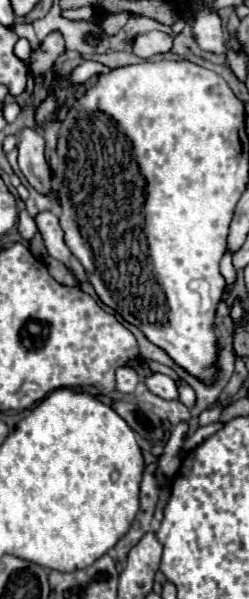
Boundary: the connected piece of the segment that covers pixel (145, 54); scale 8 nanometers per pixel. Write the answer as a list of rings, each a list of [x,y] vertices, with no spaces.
[[[157,30],[139,34],[135,36],[135,42],[133,42],[133,52],[145,60],[155,54],[165,54],[171,48],[173,48],[173,36],[165,32],[157,32]]]

